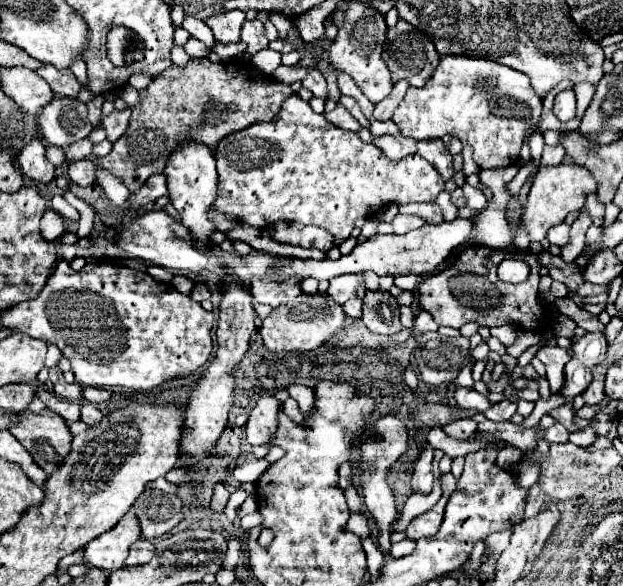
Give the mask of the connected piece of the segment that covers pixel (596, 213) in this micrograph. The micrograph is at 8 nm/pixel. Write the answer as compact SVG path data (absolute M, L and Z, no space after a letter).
M595 193L587 195L587 201L585 201L585 209L587 209L589 217L593 219L593 225L601 227L601 225L603 225L603 213L605 213L605 205L597 201L597 195L595 195Z

